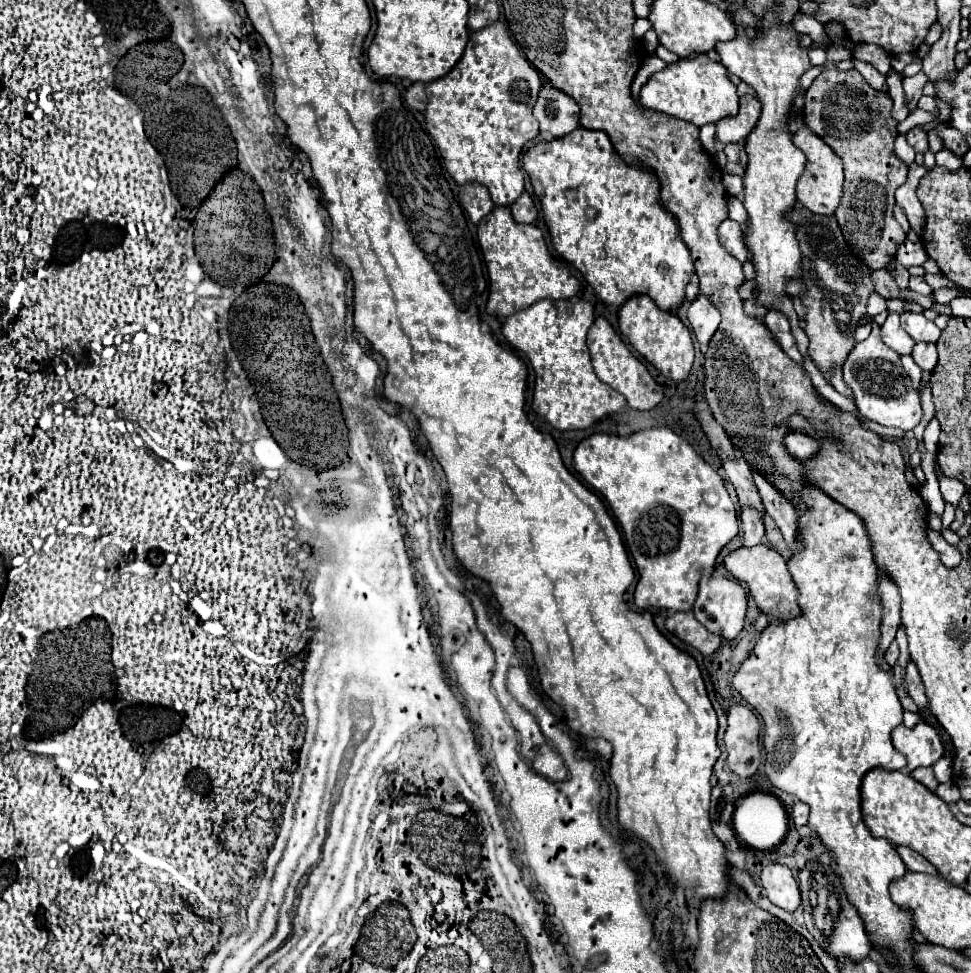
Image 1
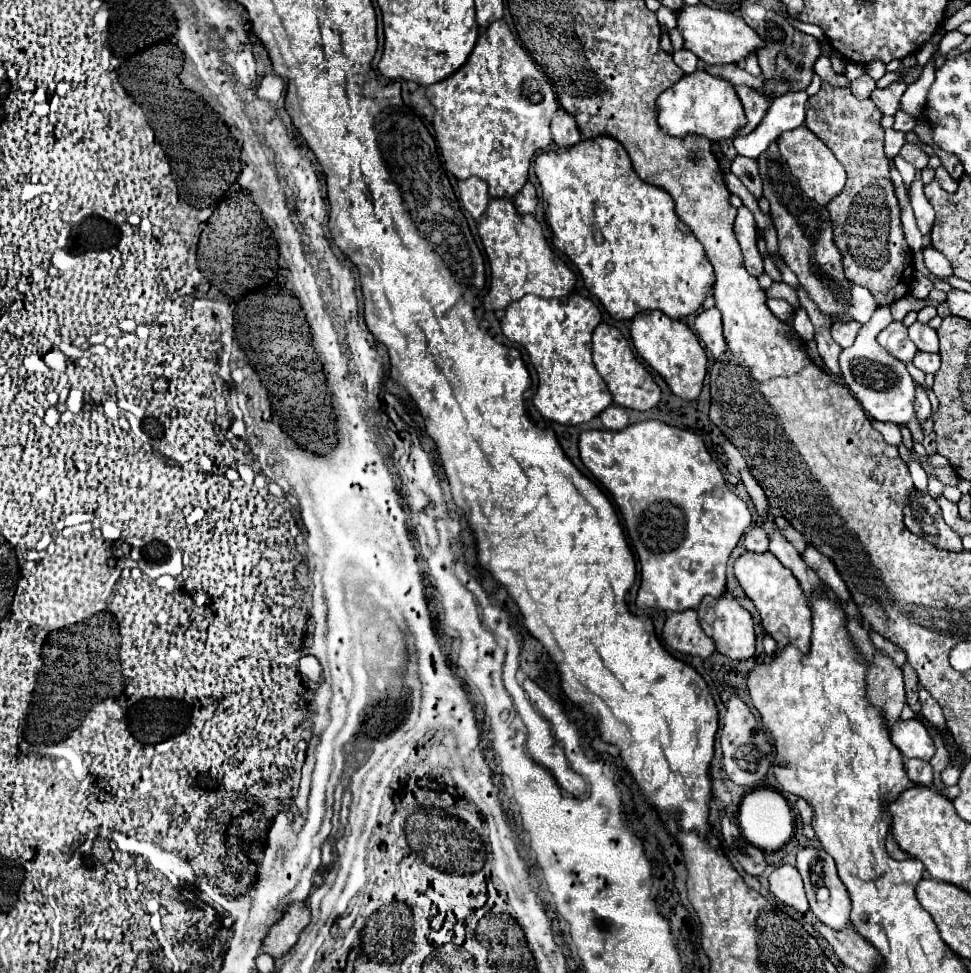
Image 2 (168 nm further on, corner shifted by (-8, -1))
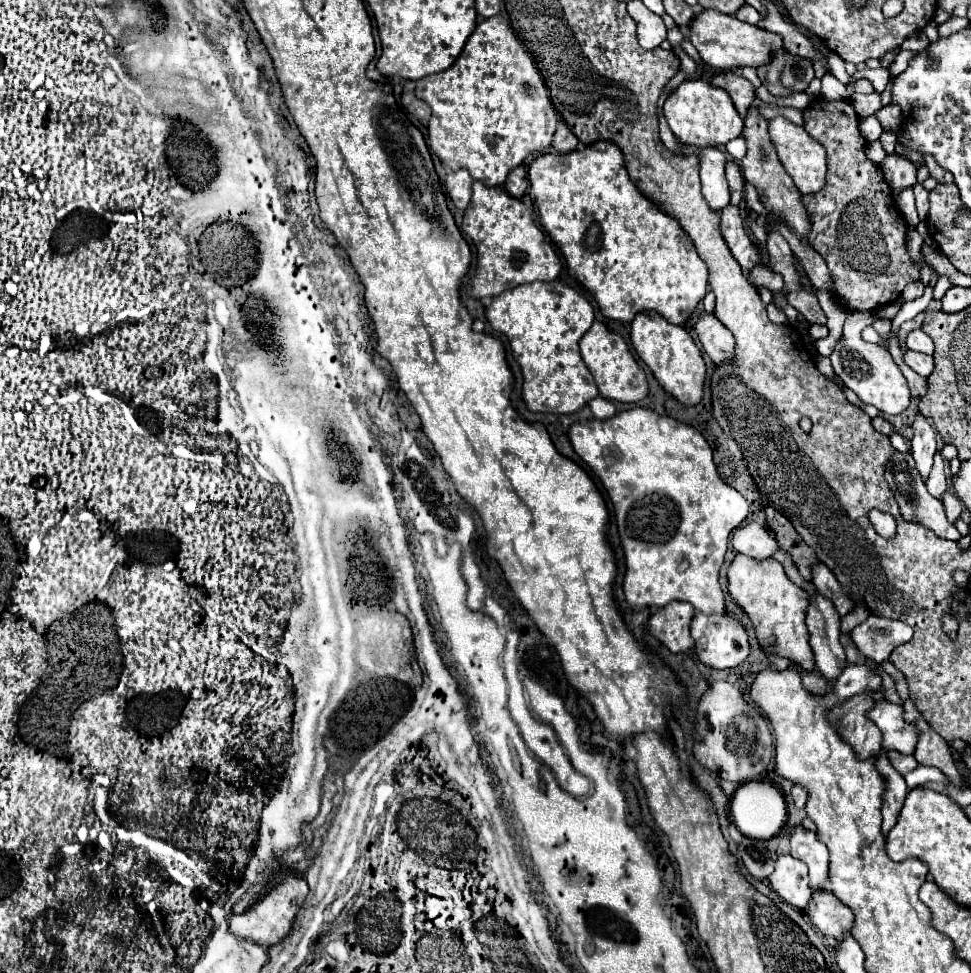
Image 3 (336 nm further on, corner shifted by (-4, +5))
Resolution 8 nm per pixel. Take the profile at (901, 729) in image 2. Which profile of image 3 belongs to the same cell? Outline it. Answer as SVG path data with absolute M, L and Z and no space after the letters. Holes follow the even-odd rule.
M879 700L875 708L867 714L881 730L883 734L883 748L885 750L897 750L901 754L913 754L919 730L911 722L903 718L905 710L899 704L891 704L887 700Z

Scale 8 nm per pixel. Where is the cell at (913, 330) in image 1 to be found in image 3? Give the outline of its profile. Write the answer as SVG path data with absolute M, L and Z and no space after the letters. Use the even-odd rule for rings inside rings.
M921 328L909 332L905 338L905 344L909 350L917 350L917 352L925 352L925 354L933 354L933 350L935 350L933 340Z

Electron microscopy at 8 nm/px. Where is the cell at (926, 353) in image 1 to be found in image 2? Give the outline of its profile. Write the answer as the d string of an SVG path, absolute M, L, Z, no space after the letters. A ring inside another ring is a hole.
M917 352L913 358L913 366L919 368L925 374L935 374L939 370L939 354L925 354L925 352Z

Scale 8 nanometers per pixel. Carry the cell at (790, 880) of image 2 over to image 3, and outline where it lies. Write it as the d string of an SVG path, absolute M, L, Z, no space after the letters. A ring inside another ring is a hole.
M779 856L775 862L775 872L769 876L769 886L791 906L803 910L809 904L811 890L805 864L793 856Z

